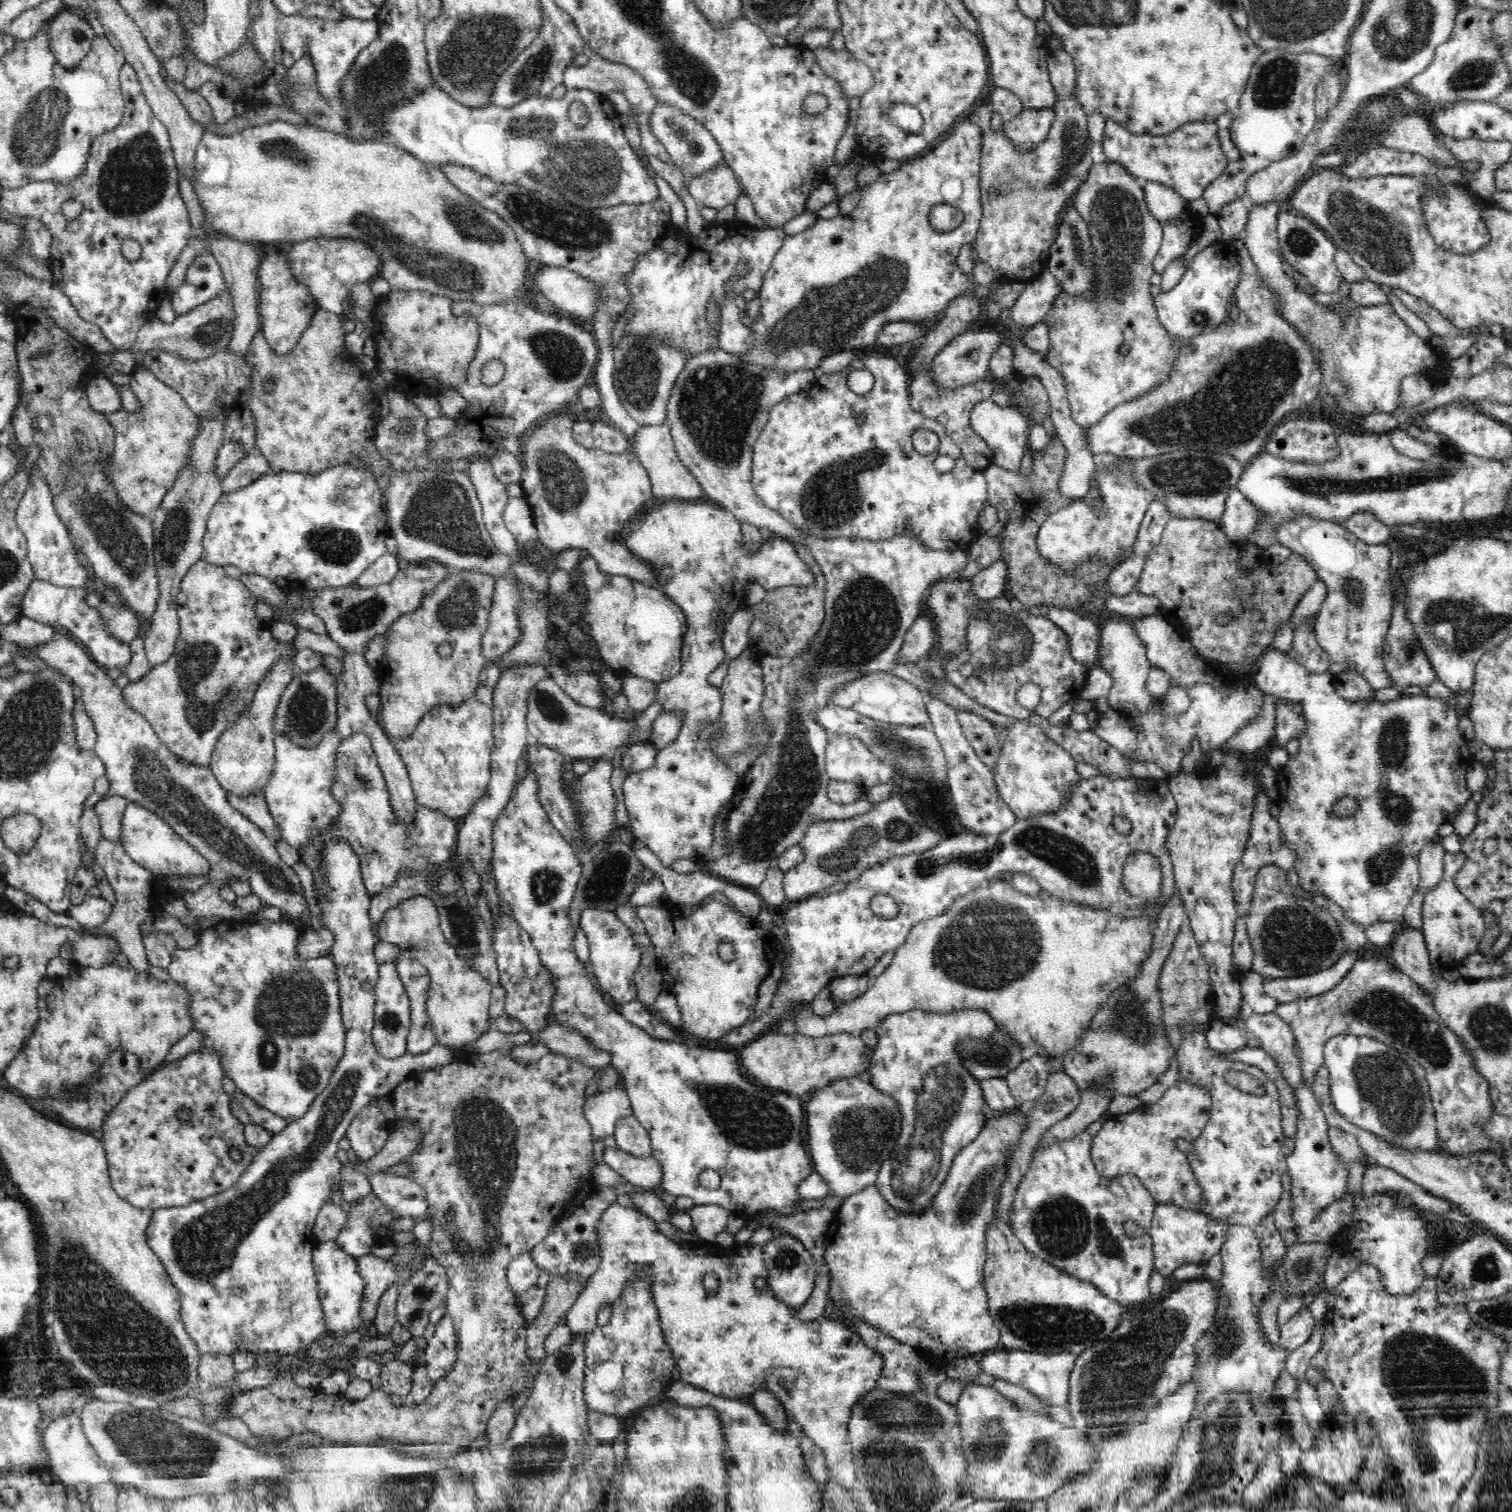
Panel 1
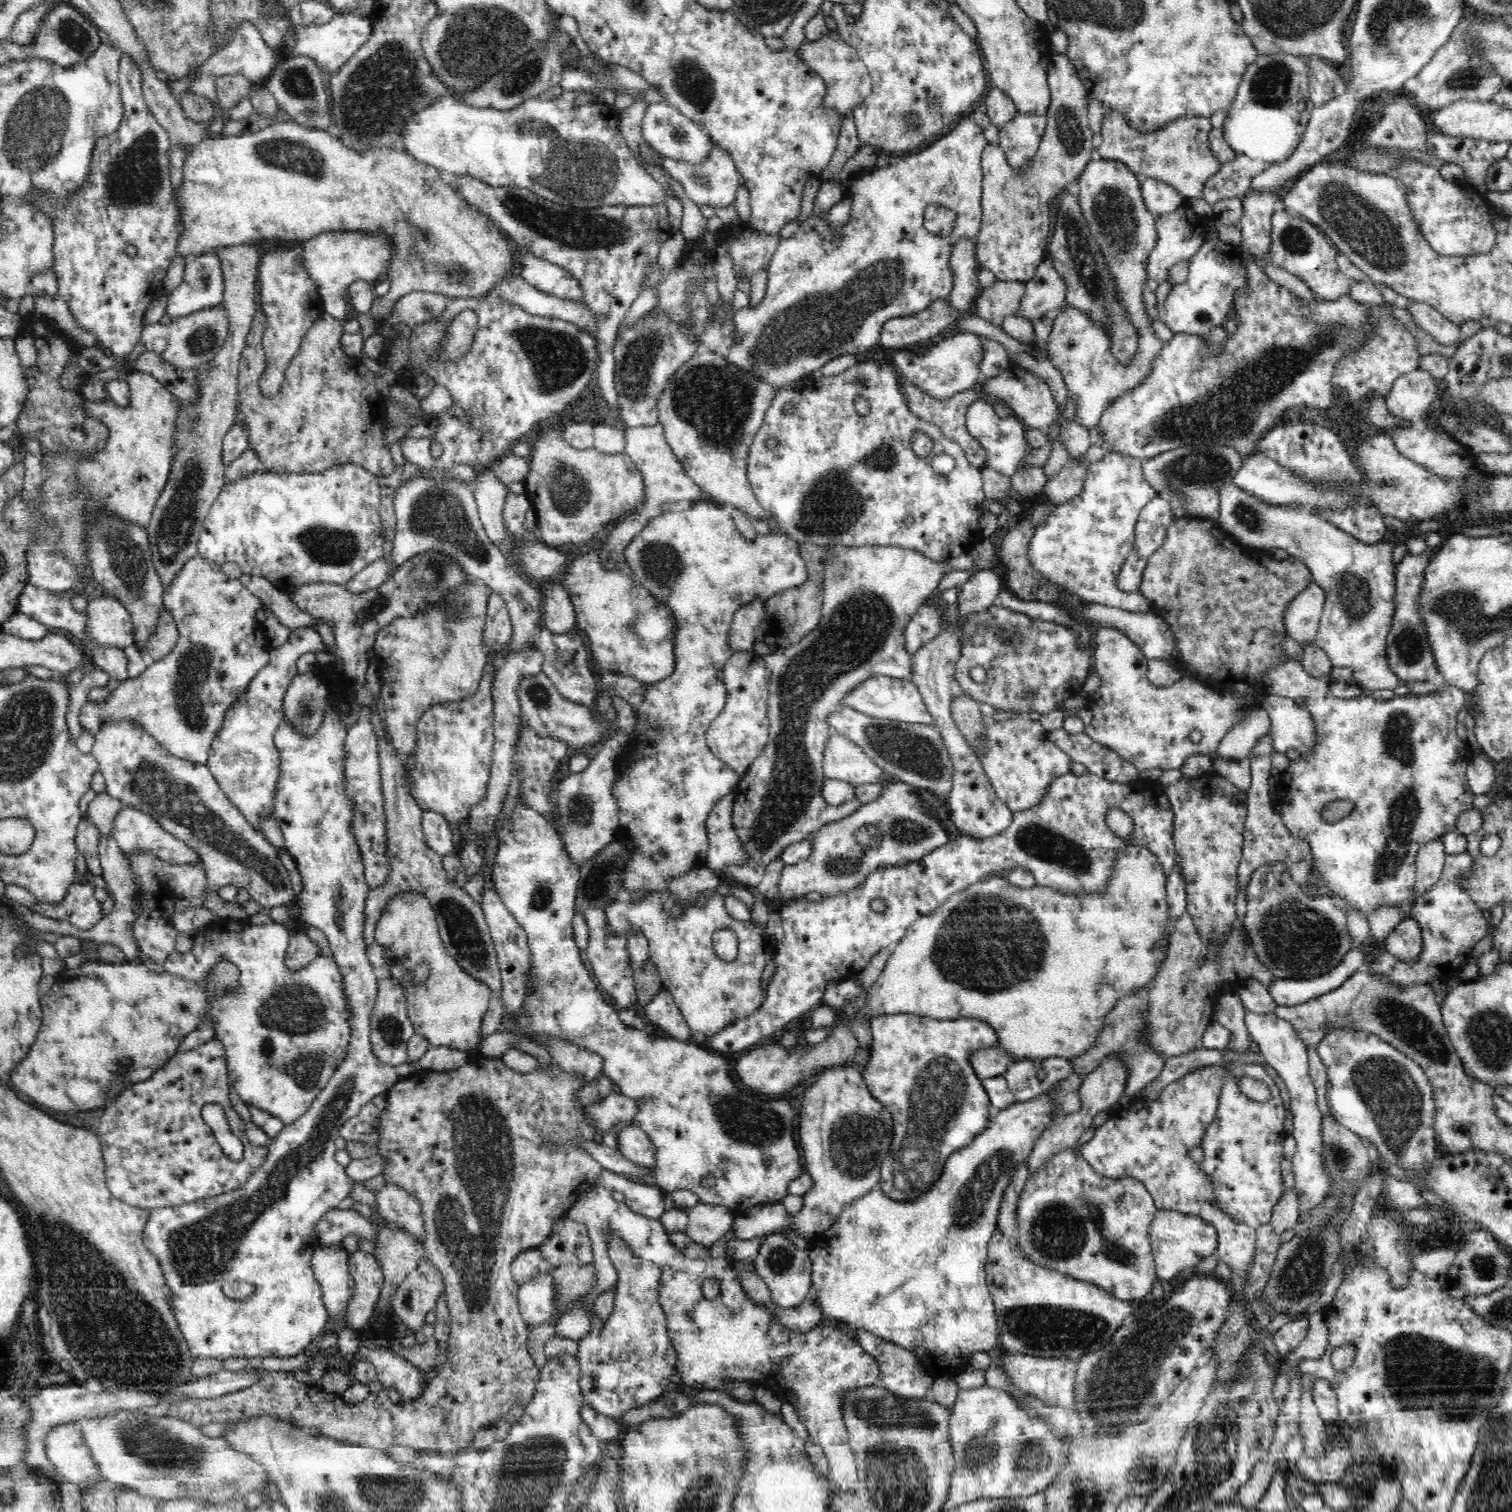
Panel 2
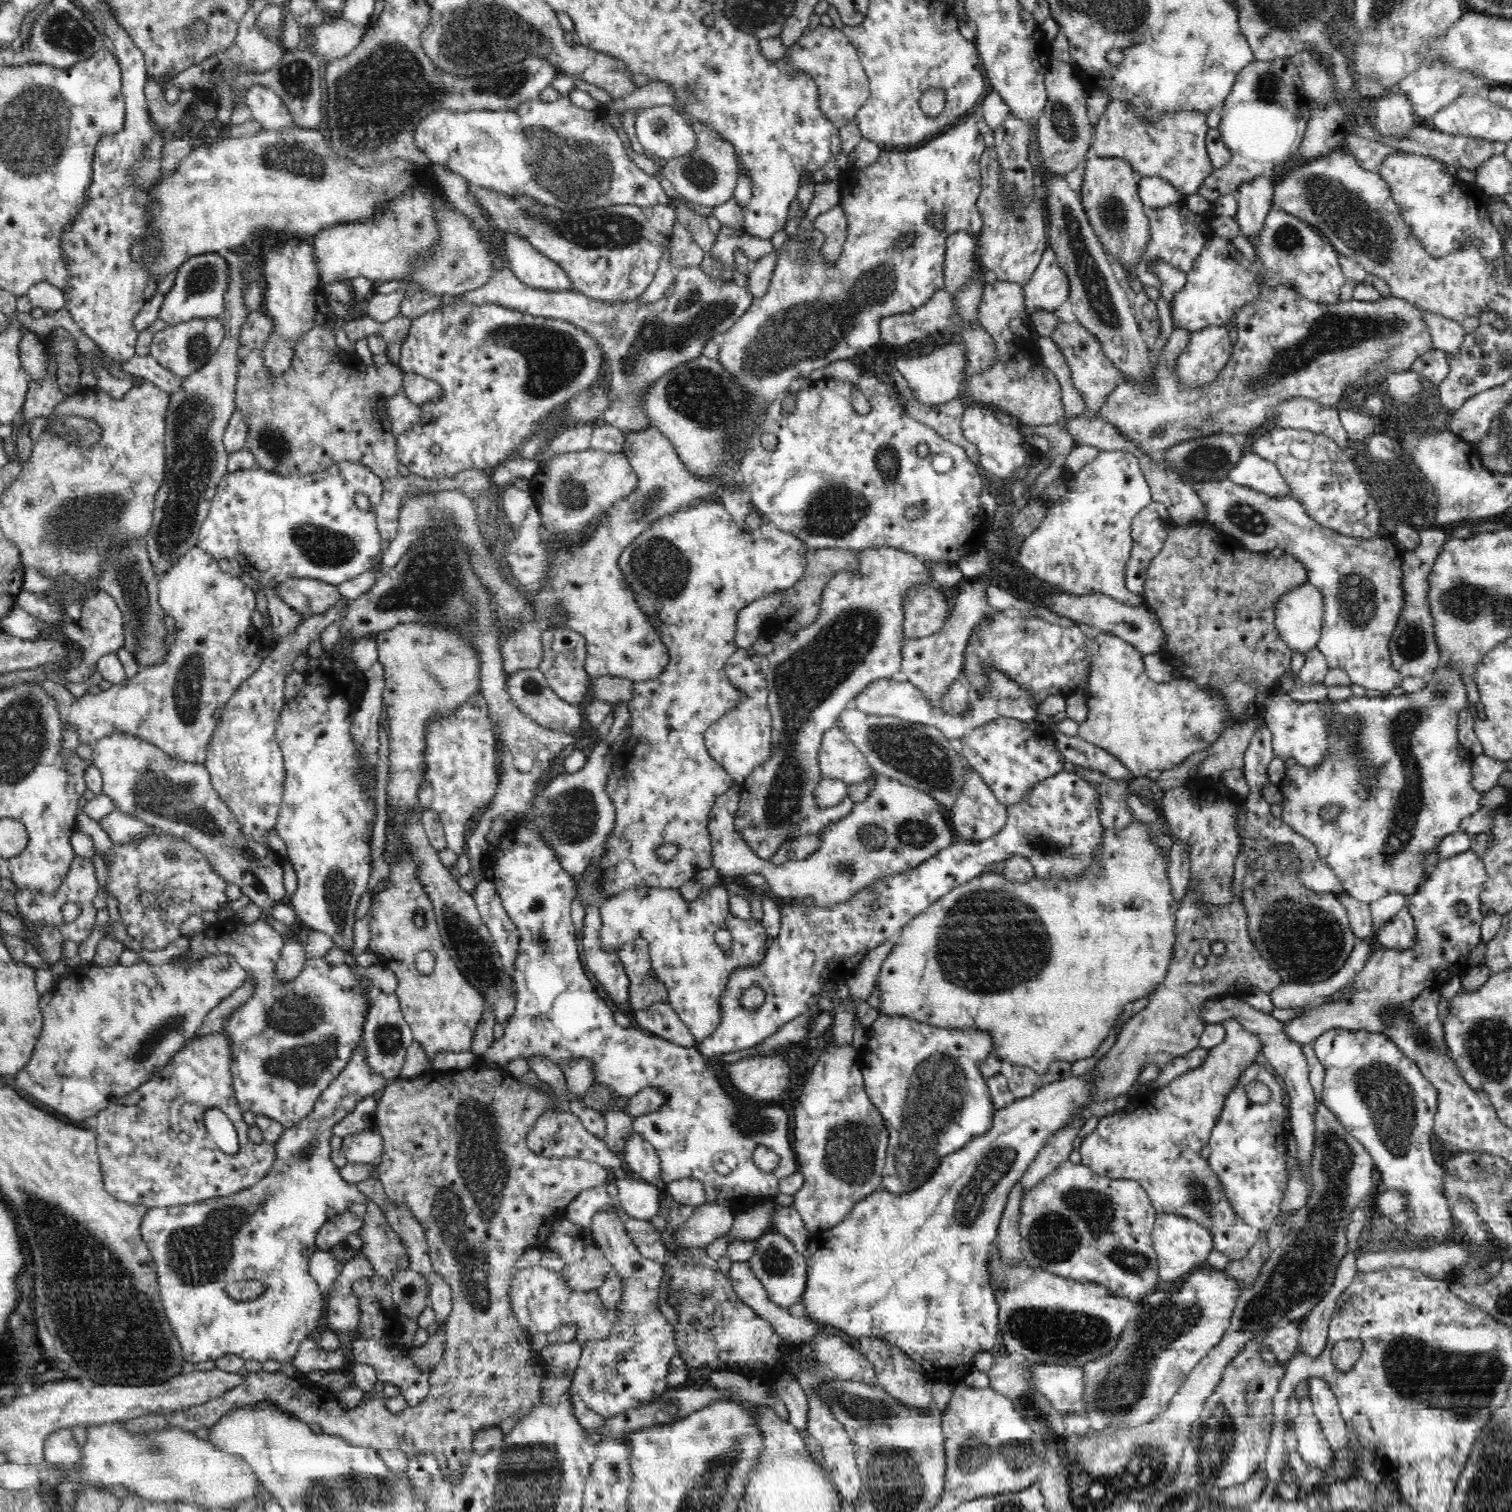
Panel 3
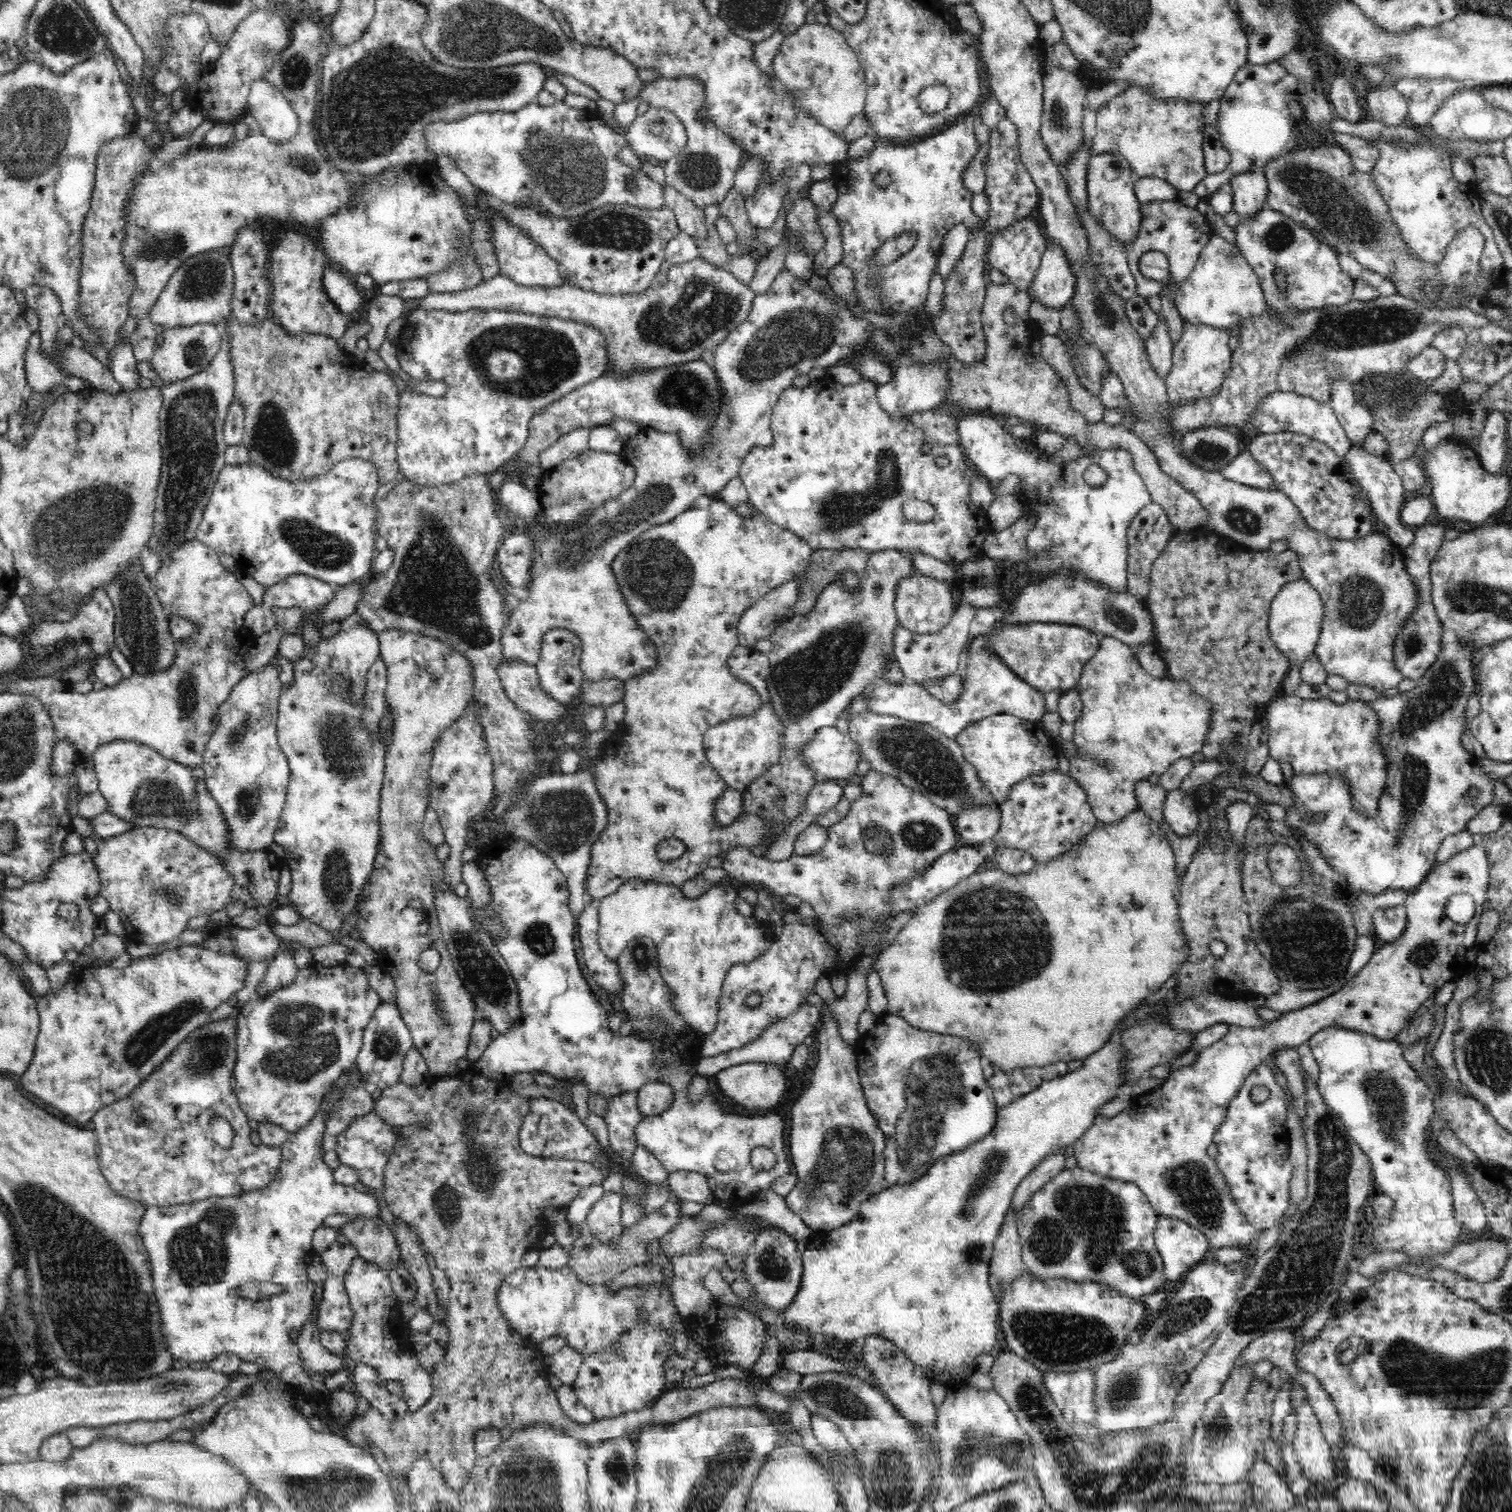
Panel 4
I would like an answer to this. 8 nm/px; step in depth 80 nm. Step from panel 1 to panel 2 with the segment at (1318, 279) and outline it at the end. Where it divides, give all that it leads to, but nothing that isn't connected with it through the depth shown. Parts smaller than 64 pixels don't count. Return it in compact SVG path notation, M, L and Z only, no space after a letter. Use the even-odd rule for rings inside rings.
M1277 207L1271 218L1271 245L1269 249L1272 264L1279 266L1286 270L1286 272L1290 272L1290 274L1294 274L1294 276L1298 276L1300 280L1304 280L1308 285L1308 288L1316 294L1315 298L1317 298L1318 301L1334 301L1349 294L1354 281L1346 277L1345 274L1339 270L1337 264L1337 255L1339 253L1337 252L1337 248L1330 240L1328 240L1327 236L1311 222L1308 222L1301 217L1292 216L1289 212Z

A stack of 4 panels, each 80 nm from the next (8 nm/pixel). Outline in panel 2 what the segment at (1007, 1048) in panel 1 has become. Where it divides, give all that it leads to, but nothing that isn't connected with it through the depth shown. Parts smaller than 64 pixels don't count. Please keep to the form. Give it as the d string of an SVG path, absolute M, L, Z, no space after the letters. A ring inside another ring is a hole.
M997 1041L994 1048L982 1048L982 1050L972 1052L970 1063L972 1063L978 1078L984 1081L986 1078L1004 1075L1008 1066L1015 1063L1014 1059L1016 1062L1016 1058L1003 1052L999 1041Z

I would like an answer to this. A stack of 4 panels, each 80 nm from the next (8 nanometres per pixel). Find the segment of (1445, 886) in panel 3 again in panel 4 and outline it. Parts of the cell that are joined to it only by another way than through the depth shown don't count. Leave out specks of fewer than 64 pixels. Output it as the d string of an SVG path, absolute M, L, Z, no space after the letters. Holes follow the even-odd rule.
M1481 839L1448 862L1436 863L1426 879L1405 900L1407 923L1404 932L1392 942L1383 944L1370 958L1370 962L1356 976L1348 979L1334 994L1319 1003L1281 1013L1276 1019L1261 1027L1244 1028L1229 1025L1228 1032L1219 1040L1199 1050L1198 1058L1182 1068L1173 1070L1166 1082L1154 1092L1133 1098L1131 1106L1114 1118L1098 1115L1092 1126L1074 1144L1077 1166L1103 1177L1132 1182L1141 1188L1157 1215L1179 1219L1192 1228L1200 1229L1209 1240L1209 1254L1224 1247L1248 1249L1256 1242L1259 1230L1249 1225L1242 1210L1234 1203L1232 1193L1216 1159L1208 1156L1216 1130L1224 1123L1227 1109L1238 1095L1250 1072L1264 1060L1272 1058L1282 1048L1293 1048L1307 1042L1319 1030L1330 1027L1349 1028L1370 1034L1380 1040L1394 1040L1416 1014L1416 1010L1438 994L1438 990L1454 980L1468 968L1466 952L1474 947L1482 905L1490 881L1486 847ZM1466 893L1474 897L1475 915L1470 922L1458 924L1448 918L1446 901L1453 894Z

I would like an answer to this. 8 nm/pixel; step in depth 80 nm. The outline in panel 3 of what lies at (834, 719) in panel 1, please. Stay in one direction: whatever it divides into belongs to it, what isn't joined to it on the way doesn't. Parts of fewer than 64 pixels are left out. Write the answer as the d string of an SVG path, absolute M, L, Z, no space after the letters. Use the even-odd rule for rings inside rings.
M851 706L838 716L836 725L861 750L876 773L929 794L948 810L954 808L954 802L964 788L966 760L957 749L956 742L948 739L939 728L893 716L866 714Z

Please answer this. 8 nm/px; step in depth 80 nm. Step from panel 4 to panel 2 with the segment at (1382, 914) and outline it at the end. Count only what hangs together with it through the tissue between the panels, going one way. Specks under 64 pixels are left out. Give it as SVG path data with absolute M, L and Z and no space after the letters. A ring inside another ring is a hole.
M1405 911L1398 925L1383 941L1390 954L1402 961L1415 961L1422 950L1423 933L1418 921Z

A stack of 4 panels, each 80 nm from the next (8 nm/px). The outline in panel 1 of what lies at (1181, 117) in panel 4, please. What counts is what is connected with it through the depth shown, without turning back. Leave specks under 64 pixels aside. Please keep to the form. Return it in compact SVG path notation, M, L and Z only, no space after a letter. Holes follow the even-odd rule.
M1106 119L1104 134L1104 155L1107 162L1120 163L1134 177L1164 184L1189 202L1203 198L1206 188L1216 180L1230 164L1226 159L1220 141L1218 126L1210 121L1188 121L1182 128L1164 137L1133 134L1118 121Z

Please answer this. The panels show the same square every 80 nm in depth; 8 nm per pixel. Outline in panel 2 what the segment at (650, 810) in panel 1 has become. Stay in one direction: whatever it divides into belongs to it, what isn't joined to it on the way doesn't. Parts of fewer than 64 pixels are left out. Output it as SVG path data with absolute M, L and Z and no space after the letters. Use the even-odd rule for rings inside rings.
M693 502L688 510L668 510L649 520L621 554L630 567L635 584L645 588L658 603L666 604L676 621L676 670L672 676L647 683L643 688L643 701L635 711L637 720L646 720L648 732L629 743L629 748L632 752L638 752L641 759L621 762L612 785L619 806L617 840L631 852L631 859L625 864L626 870L618 877L618 881L622 880L621 885L629 891L638 888L666 891L668 881L707 864L708 815L722 796L736 789L741 779L726 763L718 760L707 746L706 739L710 724L722 712L728 698L728 689L724 681L718 678L718 672L723 671L733 653L728 645L733 617L742 606L757 597L767 600L778 592L798 588L807 581L806 561L798 551L798 544L797 540L776 528L750 541L738 530L727 507L715 502ZM657 852L665 854L665 858L659 862L652 856Z

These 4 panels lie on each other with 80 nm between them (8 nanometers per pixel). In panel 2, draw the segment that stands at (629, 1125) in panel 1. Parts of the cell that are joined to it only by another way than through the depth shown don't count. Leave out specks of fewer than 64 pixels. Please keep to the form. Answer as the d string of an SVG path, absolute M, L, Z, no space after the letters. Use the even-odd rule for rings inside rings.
M628 1123L627 1128L620 1132L619 1152L642 1170L655 1172L656 1168L656 1148L648 1135Z

